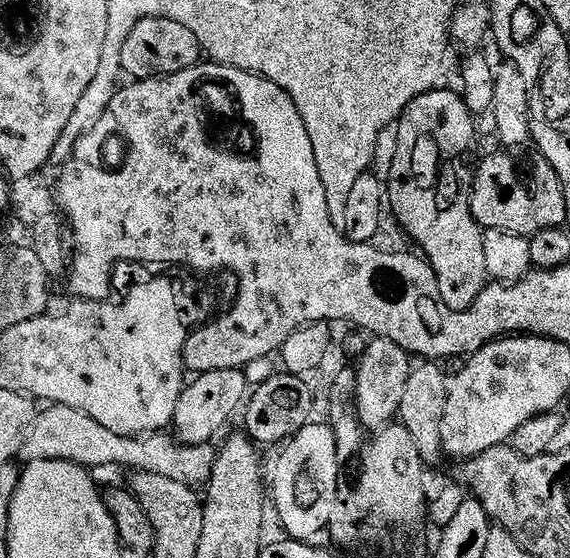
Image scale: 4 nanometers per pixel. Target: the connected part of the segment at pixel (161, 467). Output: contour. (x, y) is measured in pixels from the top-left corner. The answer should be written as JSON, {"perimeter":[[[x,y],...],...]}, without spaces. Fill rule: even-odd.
{"perimeter":[[[49,405],[38,414],[32,429],[29,430],[29,436],[21,446],[20,458],[25,463],[67,461],[86,469],[133,467],[134,472],[159,473],[159,477],[171,477],[171,481],[179,481],[197,489],[208,484],[213,472],[217,451],[211,448],[209,443],[180,442],[169,433],[140,437],[111,433],[111,429],[103,429],[99,421],[87,417],[87,413],[79,409]]]}

